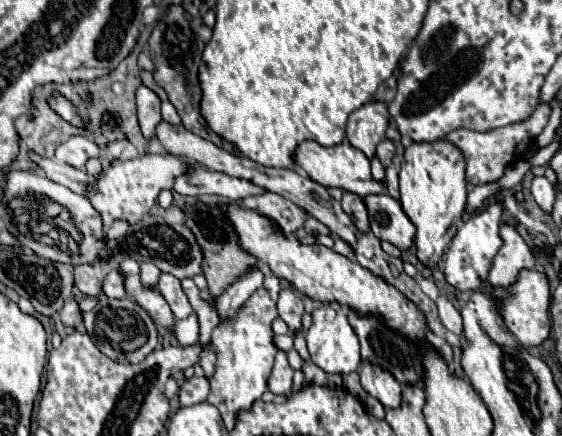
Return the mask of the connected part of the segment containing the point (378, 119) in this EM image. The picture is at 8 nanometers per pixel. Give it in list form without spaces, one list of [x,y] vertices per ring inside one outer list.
[[[368,102],[350,114],[346,138],[354,148],[362,150],[368,156],[368,160],[372,160],[376,156],[378,142],[384,140],[386,126],[388,126],[386,104]]]

